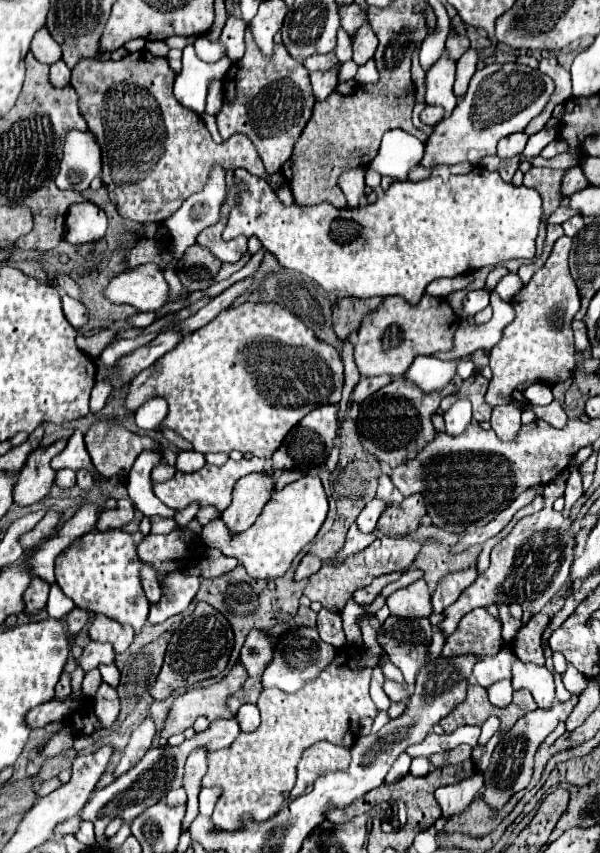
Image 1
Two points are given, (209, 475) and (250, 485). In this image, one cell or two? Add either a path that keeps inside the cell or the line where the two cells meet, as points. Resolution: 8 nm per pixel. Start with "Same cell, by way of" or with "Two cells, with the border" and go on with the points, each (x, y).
Two cells, with the border (221, 513), (231, 504), (234, 486), (240, 478), (253, 473), (264, 475), (265, 471), (268, 470)

